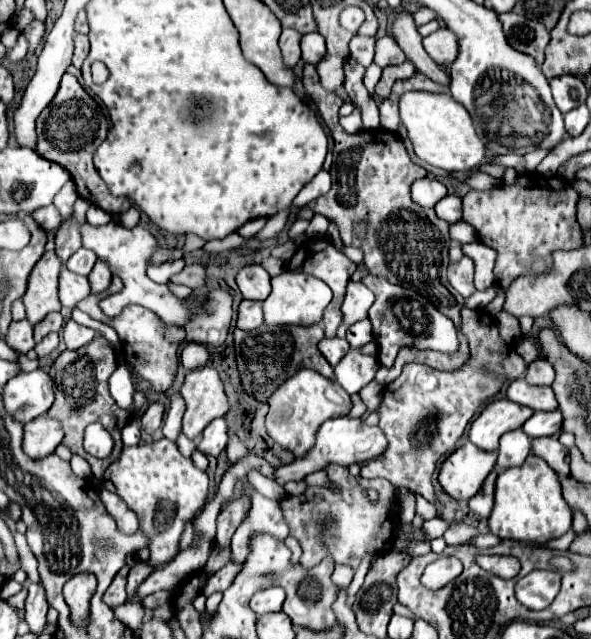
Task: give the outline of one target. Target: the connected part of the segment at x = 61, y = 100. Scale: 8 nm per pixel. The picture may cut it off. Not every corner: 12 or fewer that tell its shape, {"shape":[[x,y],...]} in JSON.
{"shape":[[63,74],[37,118],[35,152],[109,214],[131,208],[93,166],[109,120]]}

